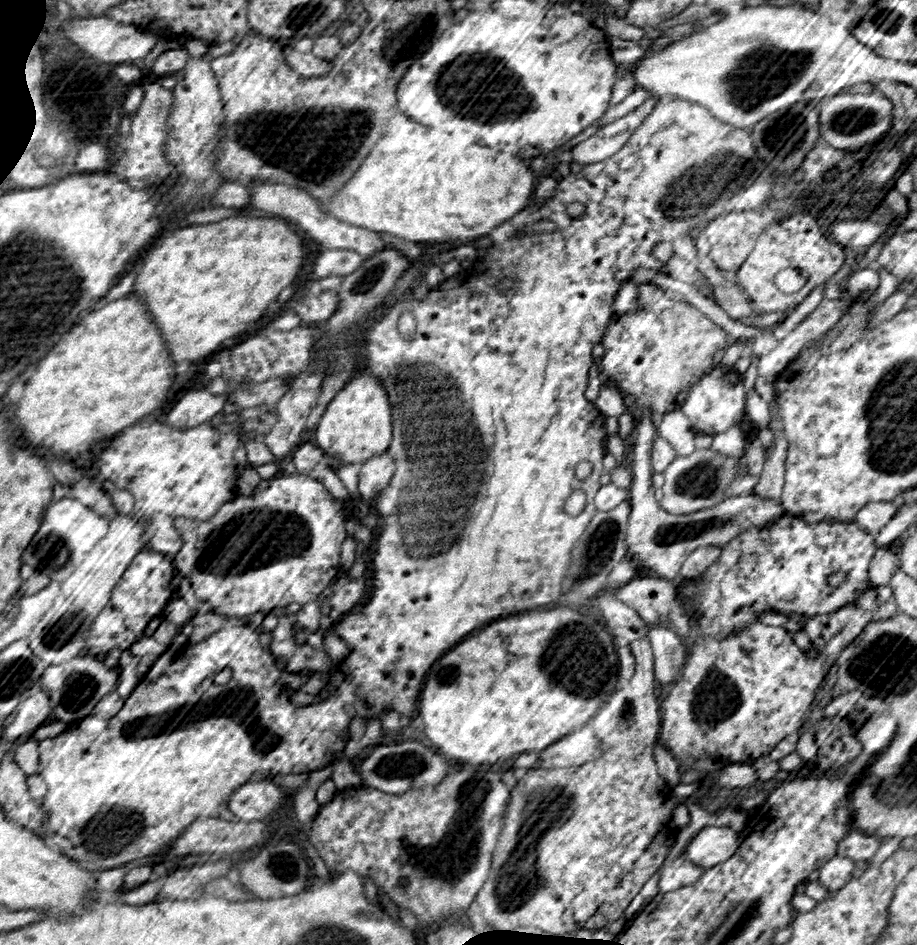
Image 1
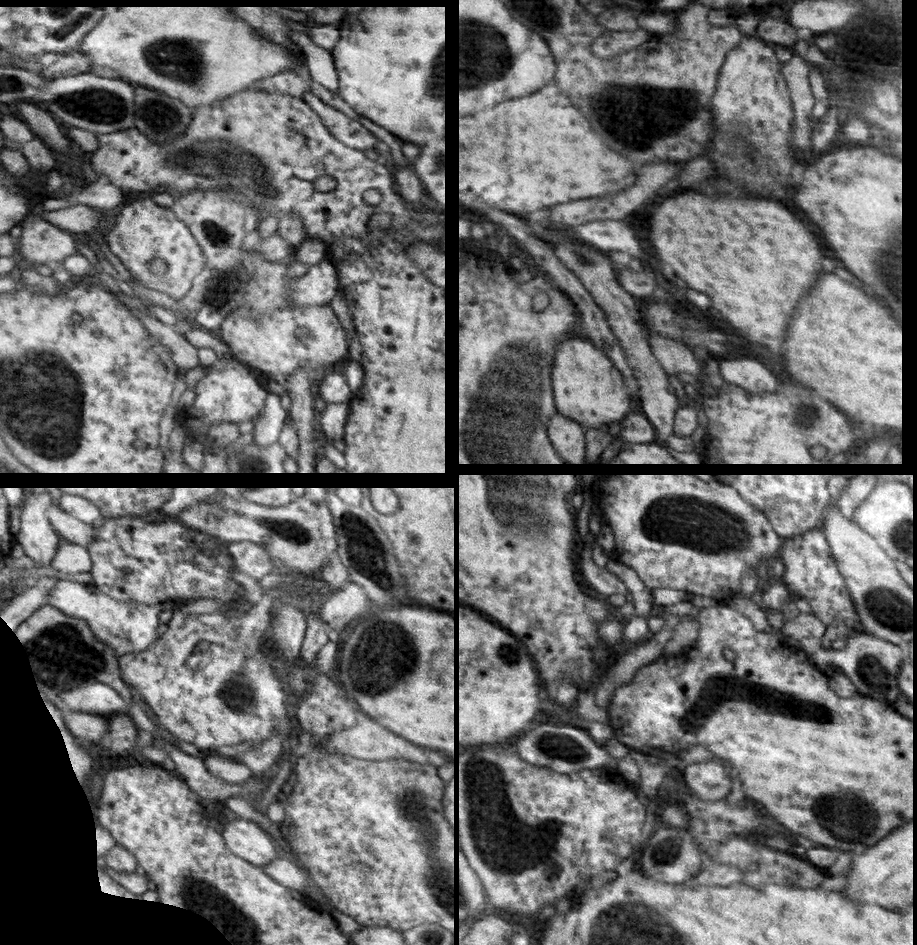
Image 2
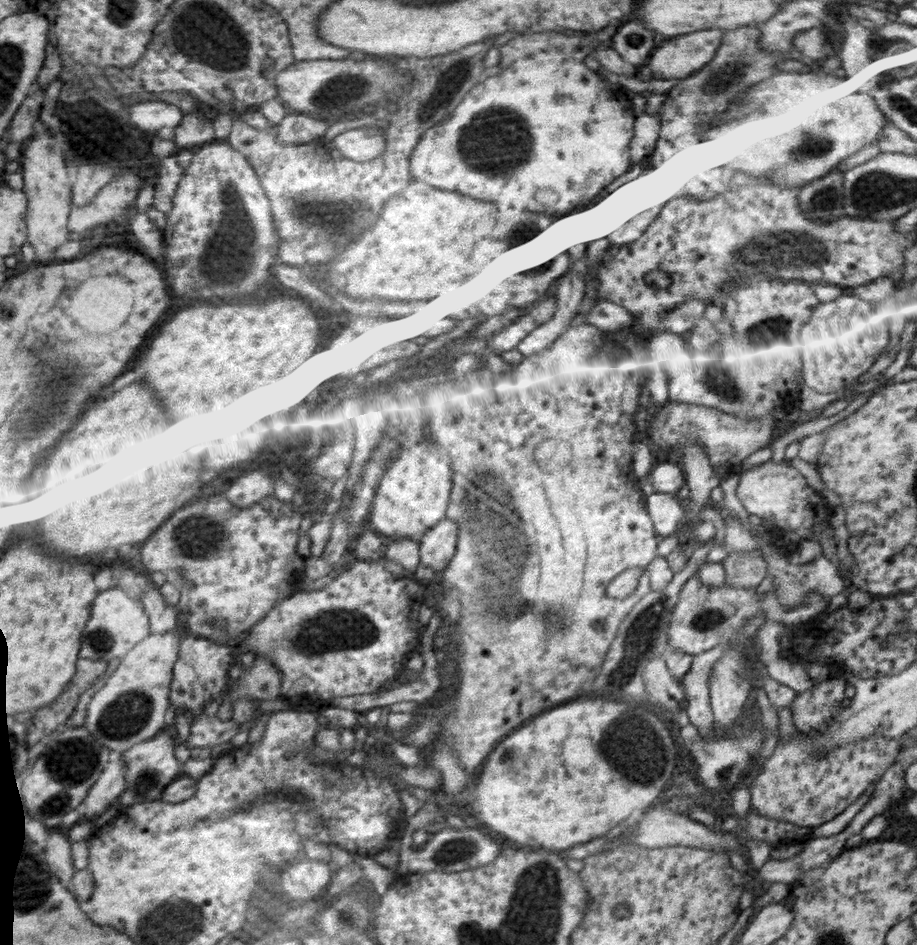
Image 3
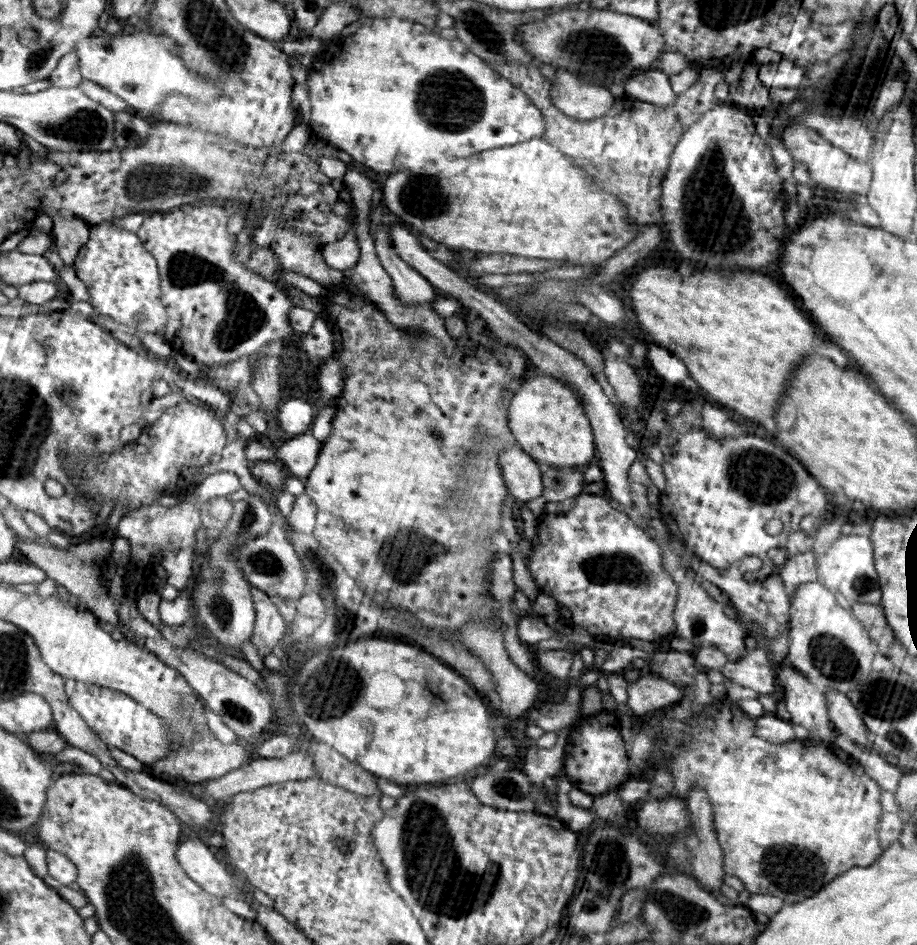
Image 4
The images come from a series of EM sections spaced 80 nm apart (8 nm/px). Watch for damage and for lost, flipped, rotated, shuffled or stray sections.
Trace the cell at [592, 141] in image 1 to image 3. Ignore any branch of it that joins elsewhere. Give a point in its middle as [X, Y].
[625, 232]

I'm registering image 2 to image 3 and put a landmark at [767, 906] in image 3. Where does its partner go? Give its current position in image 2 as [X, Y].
[254, 822]

